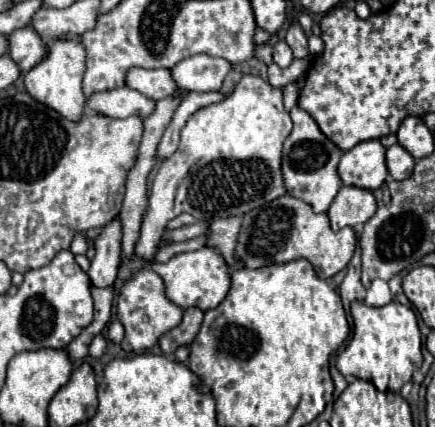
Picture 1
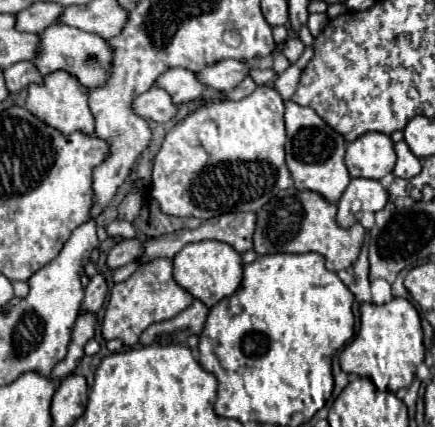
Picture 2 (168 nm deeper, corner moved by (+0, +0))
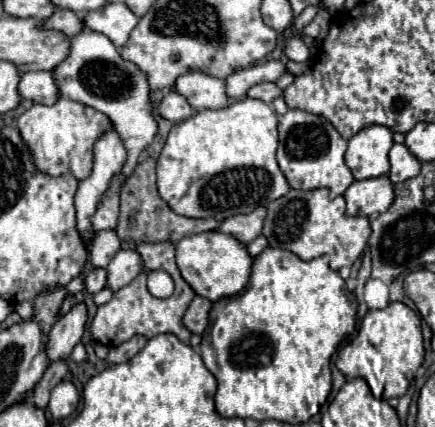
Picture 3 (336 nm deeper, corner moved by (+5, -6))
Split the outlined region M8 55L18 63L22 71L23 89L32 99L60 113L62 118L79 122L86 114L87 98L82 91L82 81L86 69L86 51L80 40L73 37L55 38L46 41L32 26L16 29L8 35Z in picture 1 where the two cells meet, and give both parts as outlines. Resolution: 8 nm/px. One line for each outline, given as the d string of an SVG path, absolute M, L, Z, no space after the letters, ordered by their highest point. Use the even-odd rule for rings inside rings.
M32 26L16 29L8 38L10 43L8 55L18 63L22 74L33 69L49 55L48 41Z
M73 37L55 38L55 40L48 41L48 49L49 55L45 57L44 61L21 76L21 81L25 79L23 89L35 101L60 113L62 118L79 122L87 112L87 98L82 91L82 81L86 69L86 51L80 40L74 40Z

